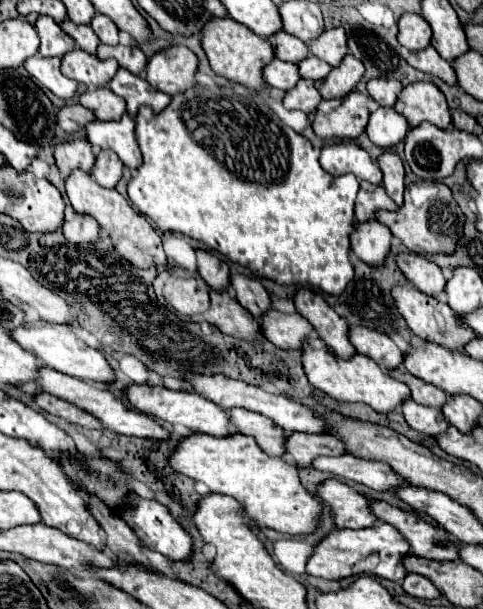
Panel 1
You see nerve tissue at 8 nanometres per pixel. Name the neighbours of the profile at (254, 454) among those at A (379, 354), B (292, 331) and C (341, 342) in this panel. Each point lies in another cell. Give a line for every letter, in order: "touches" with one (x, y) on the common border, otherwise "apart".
A: apart
B: apart
C: apart

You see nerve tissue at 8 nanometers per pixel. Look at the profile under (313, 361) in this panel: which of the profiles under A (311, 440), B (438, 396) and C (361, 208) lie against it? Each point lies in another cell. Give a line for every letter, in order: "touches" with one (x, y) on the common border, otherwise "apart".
A: apart
B: touches (400, 381)
C: apart

